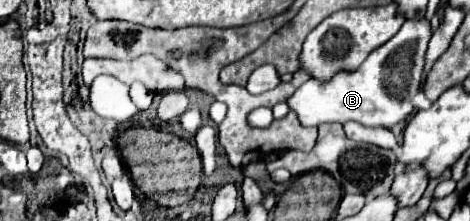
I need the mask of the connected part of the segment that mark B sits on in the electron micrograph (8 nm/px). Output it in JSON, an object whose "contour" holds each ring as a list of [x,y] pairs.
{"contour":[[[427,19],[407,21],[395,37],[377,47],[359,69],[339,71],[329,81],[309,79],[287,101],[297,113],[301,125],[317,127],[323,123],[357,121],[369,127],[393,127],[409,117],[413,111],[411,97],[419,93],[419,79],[425,65],[425,51],[431,39],[431,25]]]}

